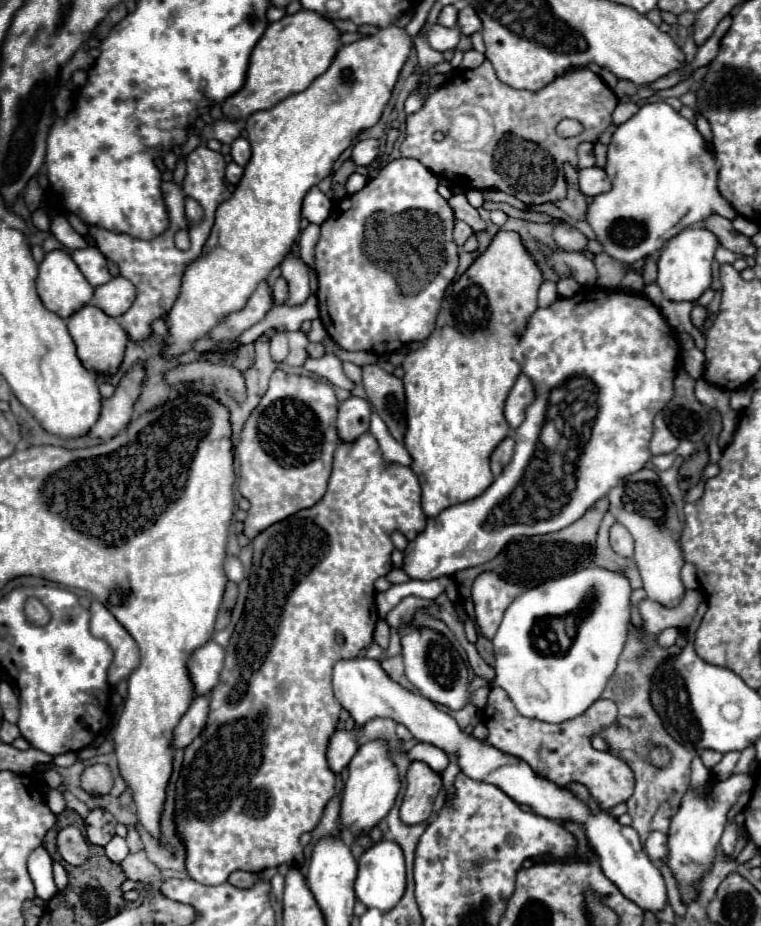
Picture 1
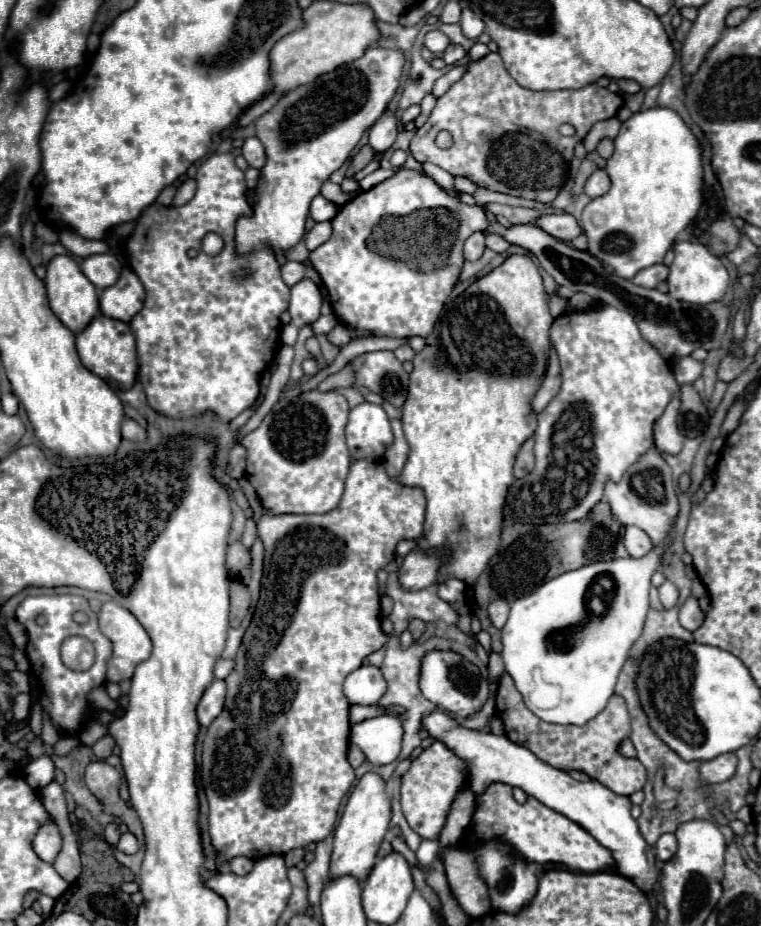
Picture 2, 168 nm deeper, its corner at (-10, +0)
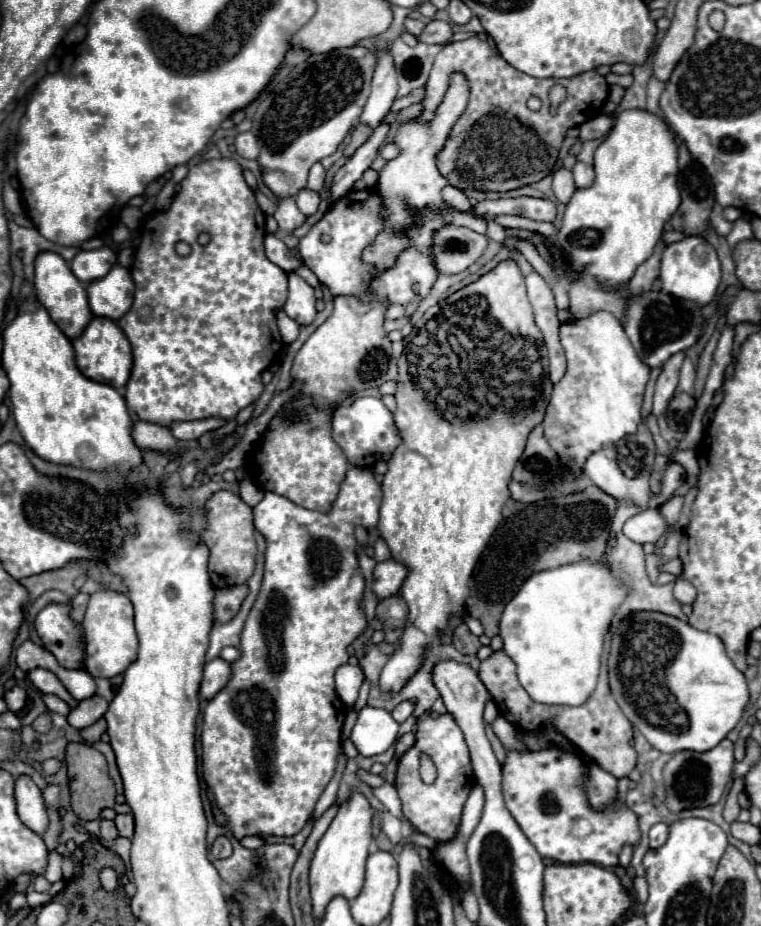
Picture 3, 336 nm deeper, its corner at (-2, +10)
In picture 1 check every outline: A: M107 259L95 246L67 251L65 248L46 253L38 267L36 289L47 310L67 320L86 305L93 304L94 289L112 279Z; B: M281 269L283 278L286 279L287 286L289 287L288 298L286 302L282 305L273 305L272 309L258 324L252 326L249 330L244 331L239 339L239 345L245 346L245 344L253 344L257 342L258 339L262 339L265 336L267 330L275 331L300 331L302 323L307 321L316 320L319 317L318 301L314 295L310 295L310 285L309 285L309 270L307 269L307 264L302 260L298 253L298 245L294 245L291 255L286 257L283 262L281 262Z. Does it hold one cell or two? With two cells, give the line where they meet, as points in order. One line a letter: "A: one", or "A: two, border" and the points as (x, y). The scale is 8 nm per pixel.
A: two, border (70, 252), (71, 259), (83, 277), (95, 288)
B: two, border (310, 296), (299, 305), (285, 304)

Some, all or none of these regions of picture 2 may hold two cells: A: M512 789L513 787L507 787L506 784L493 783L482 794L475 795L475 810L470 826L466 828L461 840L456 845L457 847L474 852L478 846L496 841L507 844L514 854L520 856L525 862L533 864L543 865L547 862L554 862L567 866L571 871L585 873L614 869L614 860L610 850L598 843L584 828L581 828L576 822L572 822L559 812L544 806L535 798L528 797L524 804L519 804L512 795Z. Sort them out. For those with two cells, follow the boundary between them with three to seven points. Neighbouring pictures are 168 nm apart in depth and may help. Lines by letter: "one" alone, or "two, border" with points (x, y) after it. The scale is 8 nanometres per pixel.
A: one

